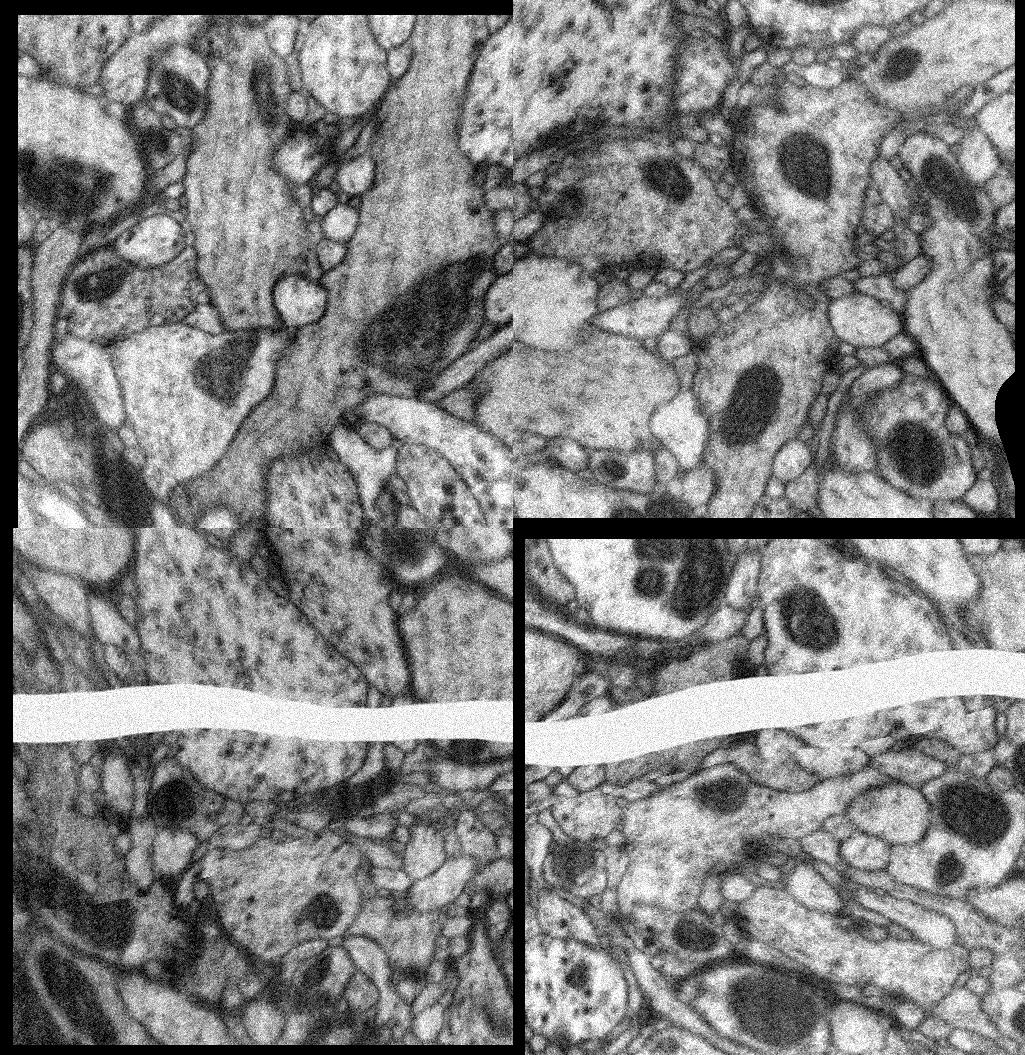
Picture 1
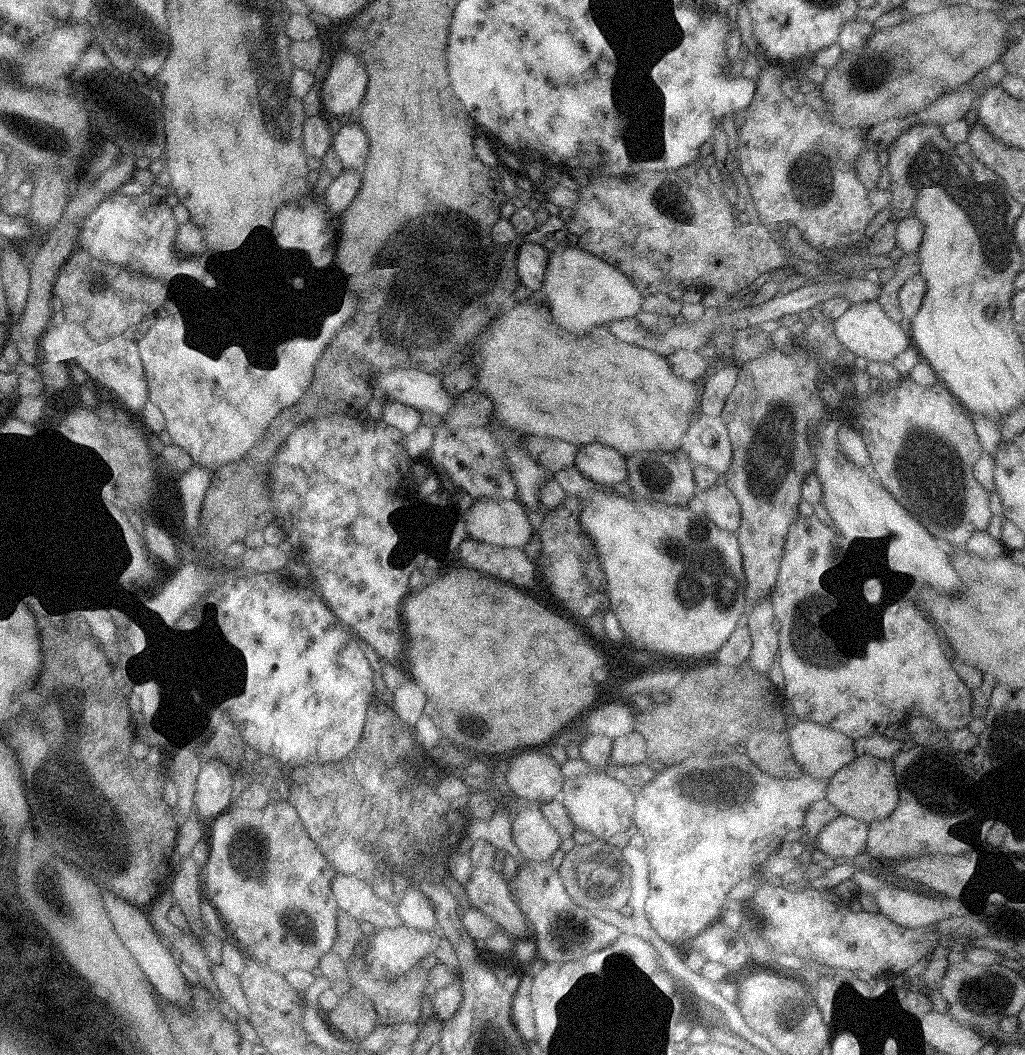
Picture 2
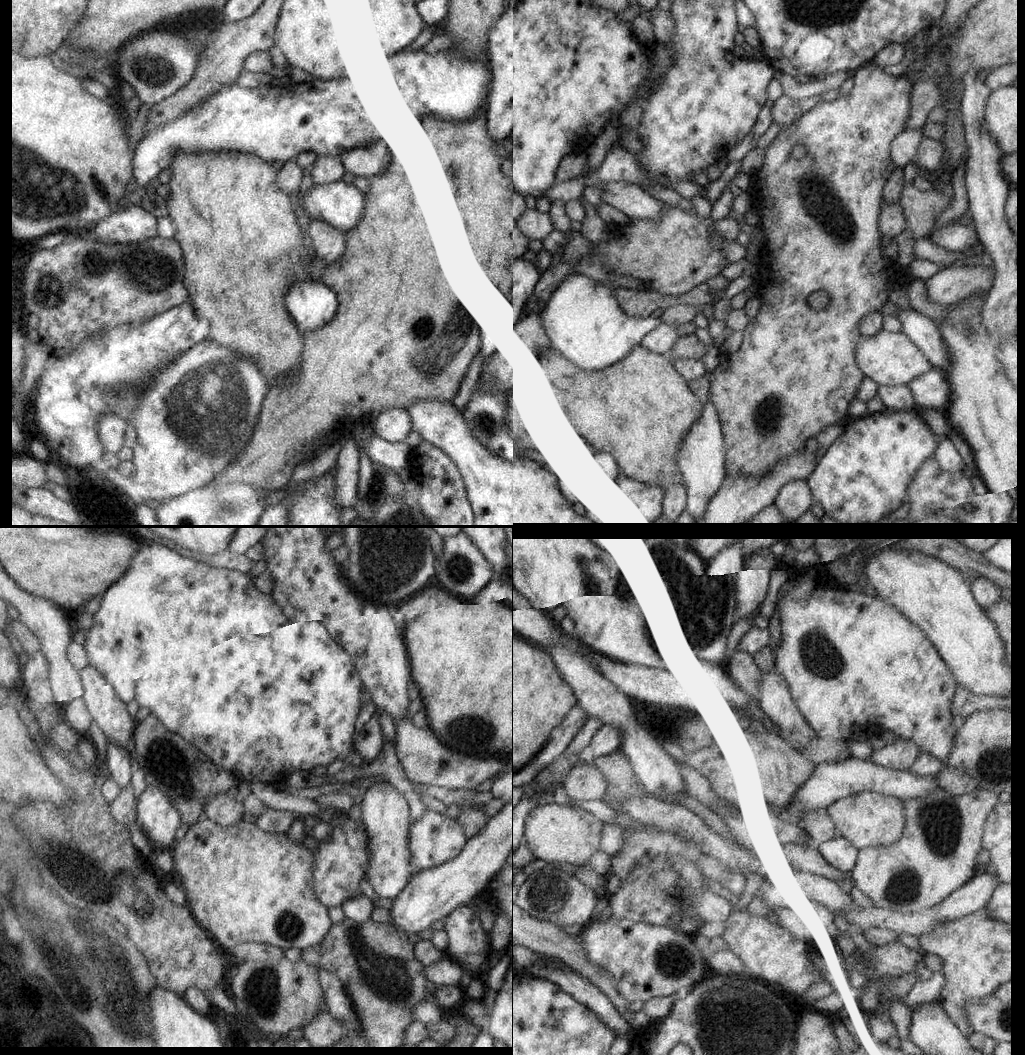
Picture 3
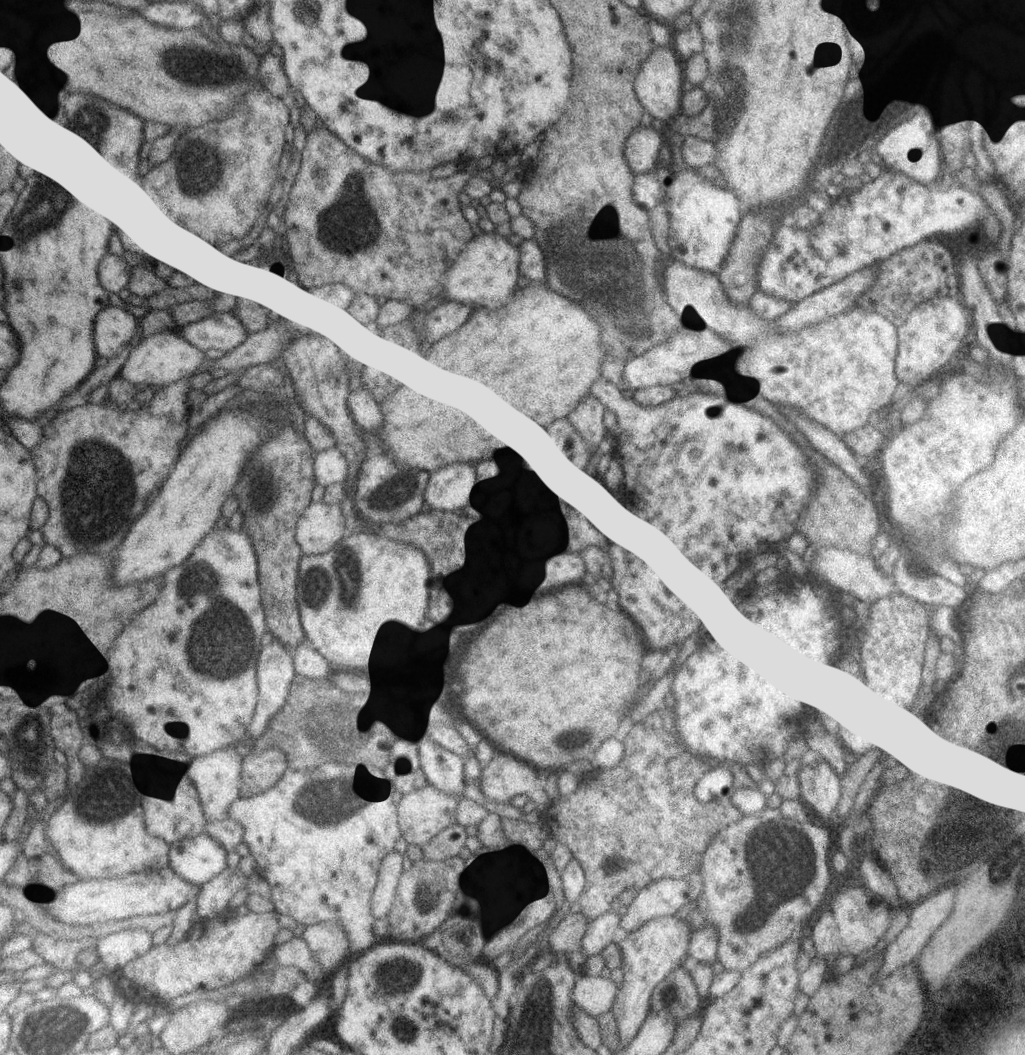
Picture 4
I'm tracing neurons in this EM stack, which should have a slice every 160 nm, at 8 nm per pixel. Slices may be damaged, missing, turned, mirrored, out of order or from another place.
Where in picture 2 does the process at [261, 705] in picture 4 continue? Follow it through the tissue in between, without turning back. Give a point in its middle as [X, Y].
[765, 646]

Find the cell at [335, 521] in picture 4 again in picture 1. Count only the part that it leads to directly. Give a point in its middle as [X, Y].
[698, 486]

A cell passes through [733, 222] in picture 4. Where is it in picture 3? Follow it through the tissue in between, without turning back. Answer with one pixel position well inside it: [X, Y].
[313, 305]

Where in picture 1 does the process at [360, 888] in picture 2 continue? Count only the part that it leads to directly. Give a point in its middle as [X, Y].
[396, 880]

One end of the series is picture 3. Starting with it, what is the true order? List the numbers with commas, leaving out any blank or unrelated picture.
3, 1, 2, 4

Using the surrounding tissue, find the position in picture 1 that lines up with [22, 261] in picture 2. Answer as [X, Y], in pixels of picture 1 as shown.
[40, 270]

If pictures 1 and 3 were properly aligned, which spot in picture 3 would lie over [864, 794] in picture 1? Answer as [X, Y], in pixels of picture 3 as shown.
[832, 790]

